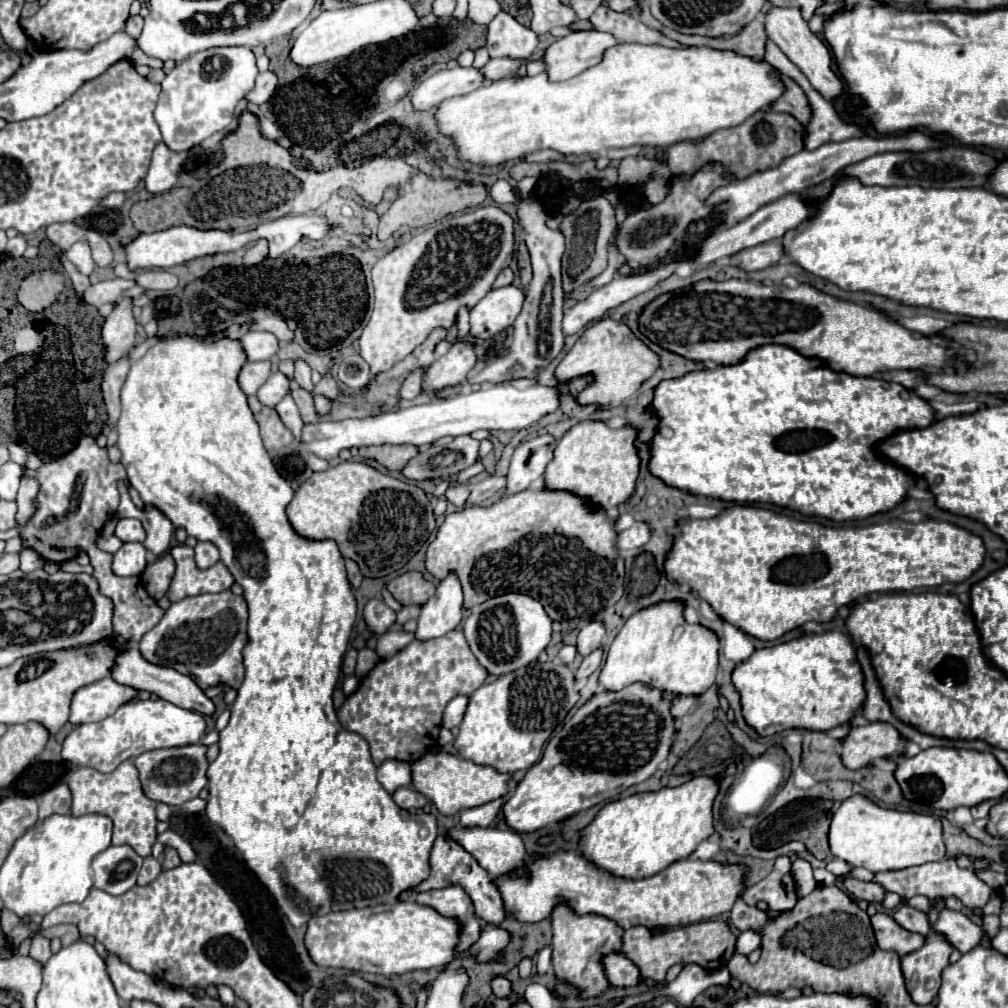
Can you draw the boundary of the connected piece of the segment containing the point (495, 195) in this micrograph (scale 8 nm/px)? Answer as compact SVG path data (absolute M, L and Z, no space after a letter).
M497 180L497 182L491 186L489 194L491 194L491 198L493 198L499 206L501 206L501 204L505 204L505 202L513 202L513 204L521 202L521 200L519 200L519 196L515 194L513 186L511 186L507 180Z

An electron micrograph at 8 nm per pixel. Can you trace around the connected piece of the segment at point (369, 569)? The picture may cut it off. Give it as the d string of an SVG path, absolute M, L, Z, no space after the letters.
M355 460L341 462L337 466L327 468L325 472L313 472L313 476L295 492L291 504L287 506L287 516L293 528L307 538L333 538L339 544L341 554L345 558L353 558L359 564L363 576L387 576L405 566L415 556L415 552L427 542L427 538L437 526L433 504L419 484L407 484L403 480L379 472L377 468L365 462Z

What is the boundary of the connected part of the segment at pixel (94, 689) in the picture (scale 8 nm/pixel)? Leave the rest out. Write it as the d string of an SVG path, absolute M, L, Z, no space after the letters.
M111 676L93 682L89 686L83 686L75 692L71 702L71 716L69 722L73 724L85 724L85 722L101 722L103 718L109 718L115 714L115 710L135 700L139 690L131 686L123 686L115 682Z

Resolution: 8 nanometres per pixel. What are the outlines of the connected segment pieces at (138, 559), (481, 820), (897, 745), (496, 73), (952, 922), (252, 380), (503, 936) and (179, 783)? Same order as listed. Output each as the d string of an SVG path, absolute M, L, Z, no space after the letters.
M125 542L113 556L113 572L117 576L139 576L147 564L147 550L143 544Z
M499 798L489 804L483 804L483 806L463 810L461 812L461 826L463 828L487 828L495 820L495 816L499 814L501 804L503 804L503 800Z
M871 722L867 726L853 726L843 740L843 764L851 770L869 766L877 758L903 756L907 740L899 738L899 730L887 722Z
M493 58L489 60L489 64L485 64L481 68L481 72L485 74L487 80L501 80L501 78L509 78L513 76L519 68L523 68L529 60L523 62L515 62L515 58Z
M947 908L941 910L939 920L931 924L931 928L941 932L953 944L953 948L957 948L961 954L967 954L967 950L973 950L975 946L979 946L985 934L983 928L973 924L965 914L953 912Z
M247 362L239 374L239 386L241 390L251 396L257 394L259 386L263 386L263 382L267 382L267 378L273 372L273 364L271 362Z
M493 926L491 930L483 930L481 932L481 938L463 956L469 956L469 954L477 952L477 960L479 962L493 960L507 946L507 942L509 942L509 934L505 930Z
M195 744L195 746L177 746L171 750L151 750L141 756L137 756L135 766L139 770L141 786L147 798L155 802L163 802L169 806L181 806L183 802L197 798L199 792L207 786L207 746Z

